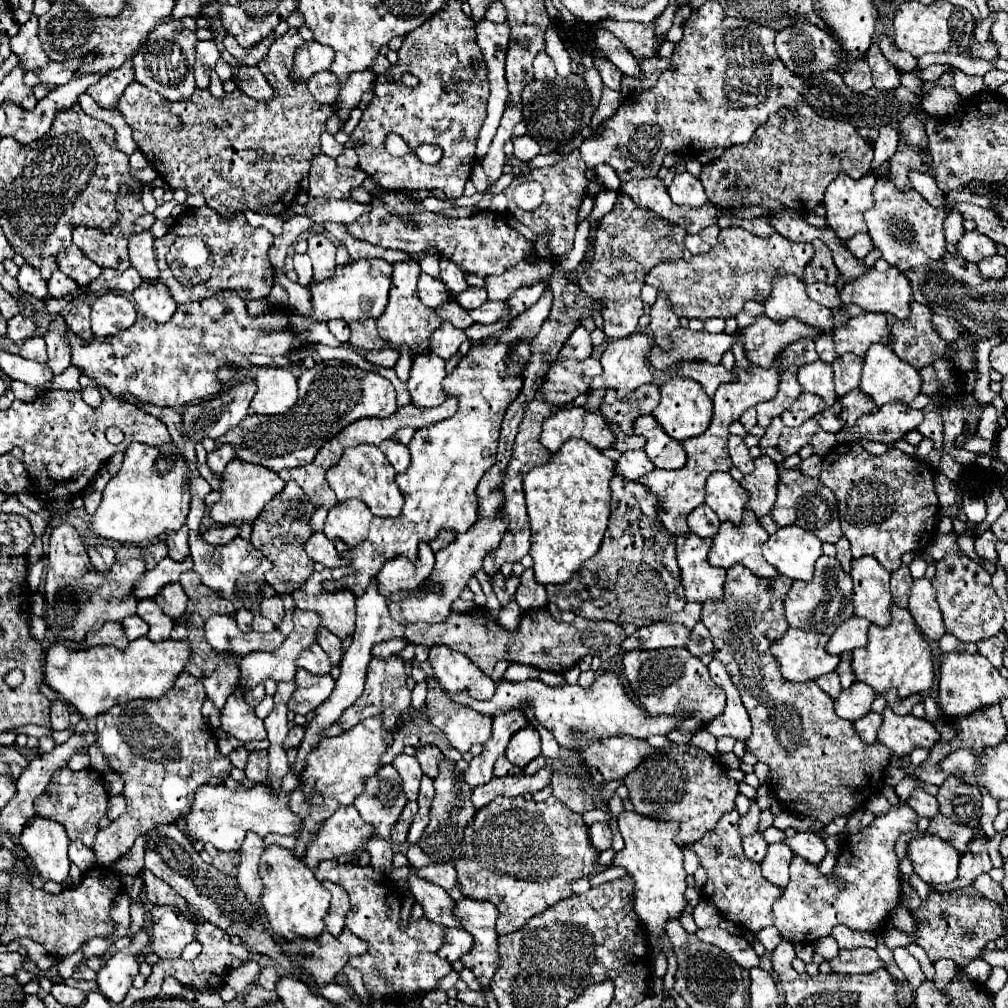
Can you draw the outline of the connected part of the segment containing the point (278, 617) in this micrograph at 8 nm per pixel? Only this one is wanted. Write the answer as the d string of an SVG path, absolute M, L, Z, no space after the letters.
M276 594L274 598L264 600L264 602L262 602L262 612L260 612L260 614L266 616L266 618L270 618L270 620L274 622L274 626L278 628L278 626L282 624L282 618L284 618L284 608L282 608L280 596Z

